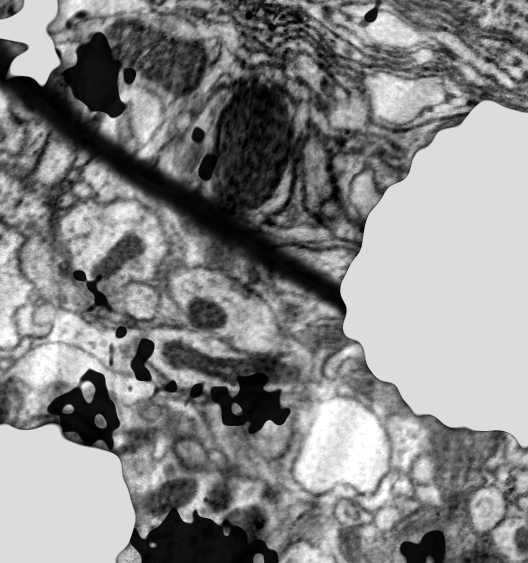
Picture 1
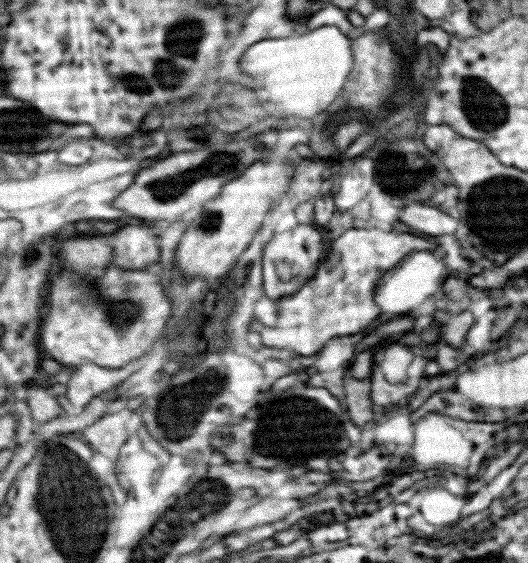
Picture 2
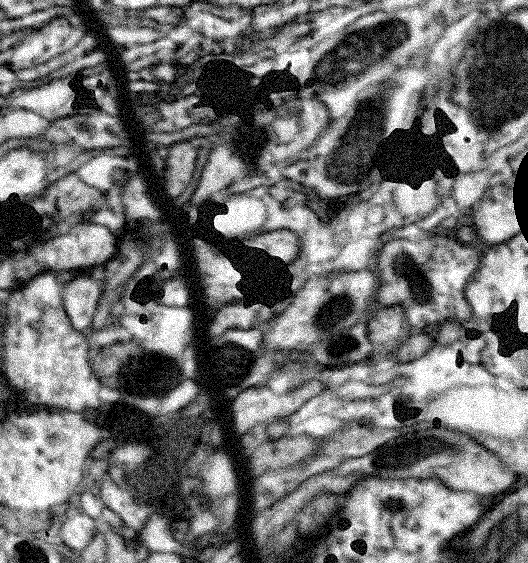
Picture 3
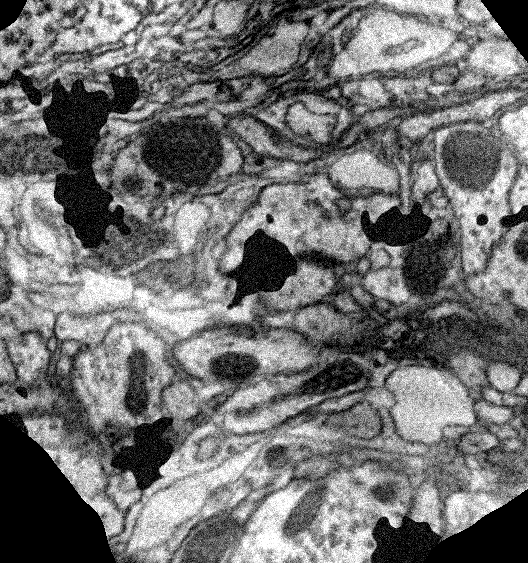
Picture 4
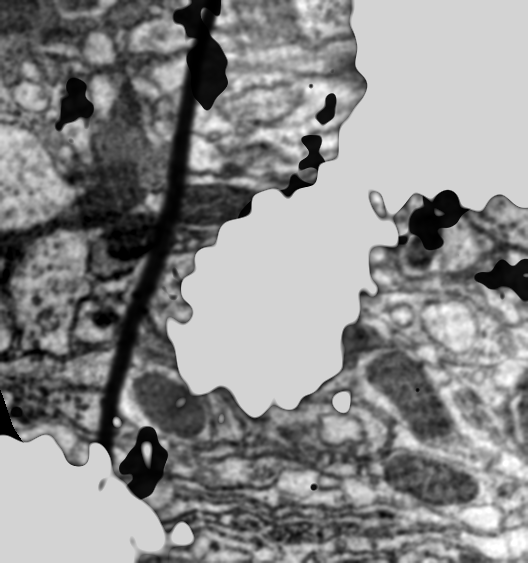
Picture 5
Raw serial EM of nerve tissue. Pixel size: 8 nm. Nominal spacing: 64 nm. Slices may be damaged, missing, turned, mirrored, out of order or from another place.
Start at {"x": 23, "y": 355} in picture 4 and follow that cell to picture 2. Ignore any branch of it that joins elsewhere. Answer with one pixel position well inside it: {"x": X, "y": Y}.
{"x": 43, "y": 407}

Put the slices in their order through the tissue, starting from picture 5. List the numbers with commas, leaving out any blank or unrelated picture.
5, 3, 4, 1, 2

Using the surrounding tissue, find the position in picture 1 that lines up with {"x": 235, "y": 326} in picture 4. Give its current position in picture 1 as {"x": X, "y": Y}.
{"x": 227, "y": 278}

